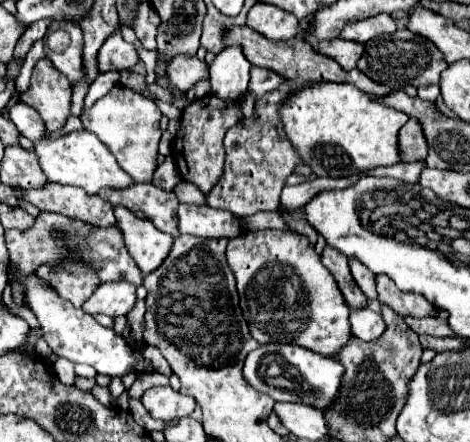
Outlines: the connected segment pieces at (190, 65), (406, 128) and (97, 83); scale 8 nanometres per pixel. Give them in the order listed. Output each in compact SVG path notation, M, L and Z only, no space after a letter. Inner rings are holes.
M175 55L171 59L163 59L163 73L169 85L185 93L199 79L207 77L207 65L193 55Z
M409 119L399 131L399 153L403 163L425 161L427 157L427 141L415 119Z
M107 71L107 73L101 73L91 85L89 85L89 91L87 91L87 97L84 99L83 111L87 111L97 99L101 99L103 95L109 93L111 85L115 87L119 83L119 71Z

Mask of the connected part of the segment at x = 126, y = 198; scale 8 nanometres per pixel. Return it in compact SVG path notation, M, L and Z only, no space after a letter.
M151 183L129 185L125 189L101 189L99 197L111 205L123 205L131 211L143 211L149 221L163 233L177 237L177 197L173 191L163 191Z

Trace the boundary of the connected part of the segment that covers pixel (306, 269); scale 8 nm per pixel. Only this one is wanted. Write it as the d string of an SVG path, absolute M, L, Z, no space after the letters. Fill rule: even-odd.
M277 229L243 231L229 239L225 255L237 281L243 317L259 343L297 343L325 357L333 357L347 343L349 307L307 237Z

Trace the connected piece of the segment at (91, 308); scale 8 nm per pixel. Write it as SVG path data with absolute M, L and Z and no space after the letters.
M127 281L101 283L93 295L83 303L83 311L89 315L127 315L135 305L135 285Z

